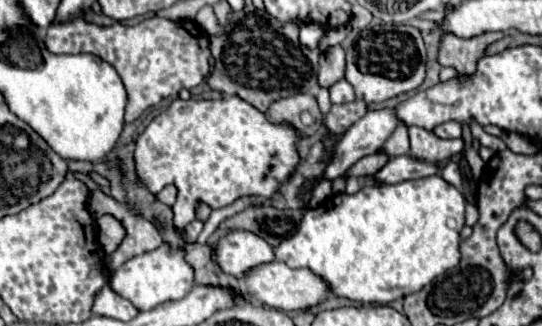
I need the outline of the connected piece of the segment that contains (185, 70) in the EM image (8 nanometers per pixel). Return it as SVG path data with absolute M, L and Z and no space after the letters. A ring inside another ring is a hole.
M78 17L70 23L52 23L46 33L46 47L56 53L92 53L108 61L118 71L128 93L124 115L126 123L136 121L148 107L160 103L162 99L170 95L176 97L180 89L200 85L210 73L208 39L192 21L150 17L132 27L122 23L98 27Z

